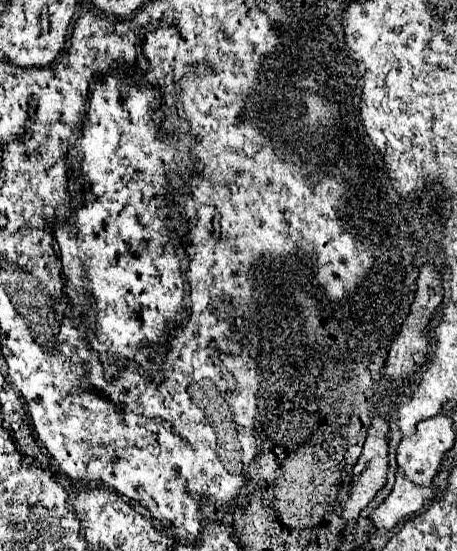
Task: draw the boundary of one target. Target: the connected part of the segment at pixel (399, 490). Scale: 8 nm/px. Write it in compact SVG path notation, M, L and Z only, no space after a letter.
M398 472L396 484L394 484L390 496L372 512L372 522L378 528L390 530L404 516L418 512L426 500L434 500L436 494L438 494L436 484L420 486L420 484L414 484L412 480L408 480L402 472Z

